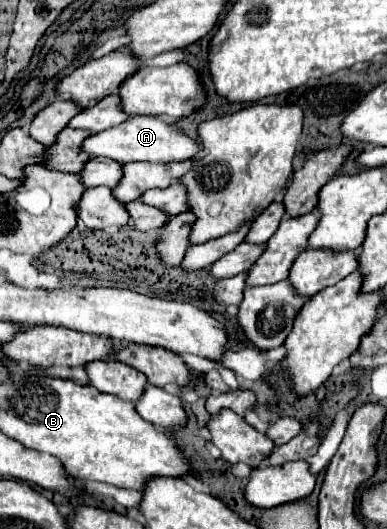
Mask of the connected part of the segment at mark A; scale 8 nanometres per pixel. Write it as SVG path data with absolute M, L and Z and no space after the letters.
M131 117L123 125L117 125L113 129L101 131L97 135L91 135L85 139L83 149L93 157L111 157L121 163L129 161L149 161L149 163L173 163L173 161L187 161L195 159L201 151L199 143L185 135L177 125L167 123L159 117Z

